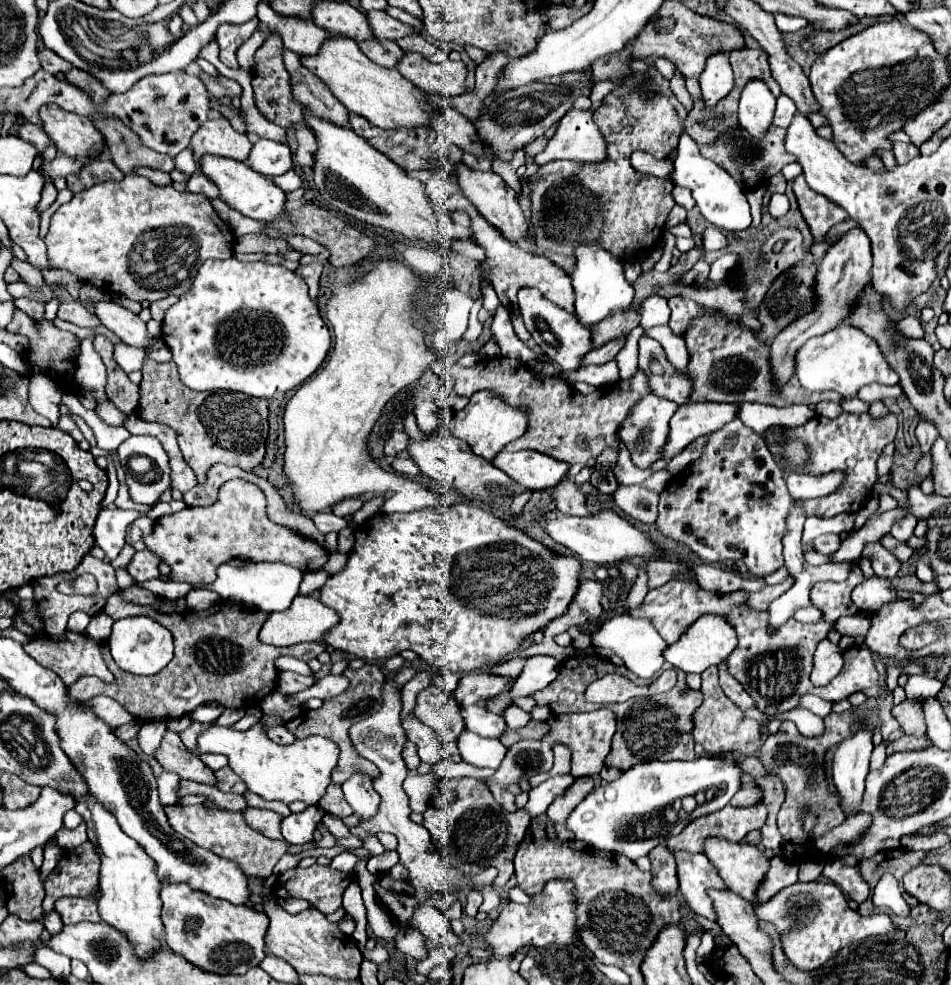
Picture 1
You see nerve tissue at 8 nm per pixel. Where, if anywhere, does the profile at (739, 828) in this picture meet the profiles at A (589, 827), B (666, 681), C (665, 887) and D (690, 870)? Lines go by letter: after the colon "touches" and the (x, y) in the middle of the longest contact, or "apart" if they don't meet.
A: touches (695, 819)
B: apart
C: touches (669, 847)
D: touches (689, 852)

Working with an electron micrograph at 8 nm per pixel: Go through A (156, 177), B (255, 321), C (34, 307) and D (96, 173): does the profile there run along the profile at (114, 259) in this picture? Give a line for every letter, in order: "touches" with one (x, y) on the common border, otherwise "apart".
A: touches (151, 181)
B: touches (199, 269)
C: apart
D: touches (99, 183)

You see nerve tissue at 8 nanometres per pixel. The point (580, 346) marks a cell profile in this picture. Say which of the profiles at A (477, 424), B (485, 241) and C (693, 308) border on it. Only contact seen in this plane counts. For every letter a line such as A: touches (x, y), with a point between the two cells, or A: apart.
A: apart
B: touches (546, 299)
C: apart

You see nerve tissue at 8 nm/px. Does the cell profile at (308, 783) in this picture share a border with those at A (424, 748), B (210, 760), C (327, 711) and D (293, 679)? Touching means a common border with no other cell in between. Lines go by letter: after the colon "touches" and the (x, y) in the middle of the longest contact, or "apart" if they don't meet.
A: apart
B: touches (217, 753)
C: touches (332, 741)
D: touches (282, 693)

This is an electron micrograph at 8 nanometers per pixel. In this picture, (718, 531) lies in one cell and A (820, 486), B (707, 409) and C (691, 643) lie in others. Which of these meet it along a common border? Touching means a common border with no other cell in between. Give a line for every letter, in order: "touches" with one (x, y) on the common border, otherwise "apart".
A: touches (787, 487)
B: touches (722, 426)
C: apart

